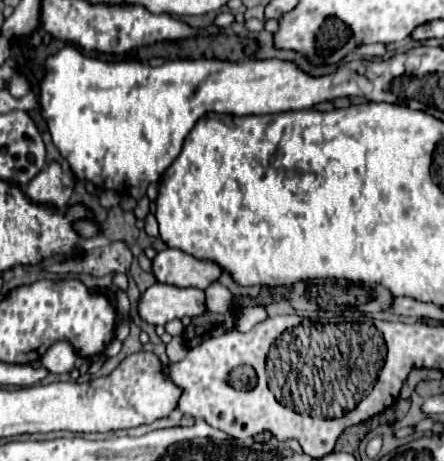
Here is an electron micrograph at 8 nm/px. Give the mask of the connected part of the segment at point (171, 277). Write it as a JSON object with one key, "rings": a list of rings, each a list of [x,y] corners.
{"rings":[[[165,248],[157,252],[151,262],[155,280],[159,284],[169,284],[177,288],[191,286],[203,290],[221,276],[221,268],[217,264],[193,258],[191,254],[177,248]]]}

